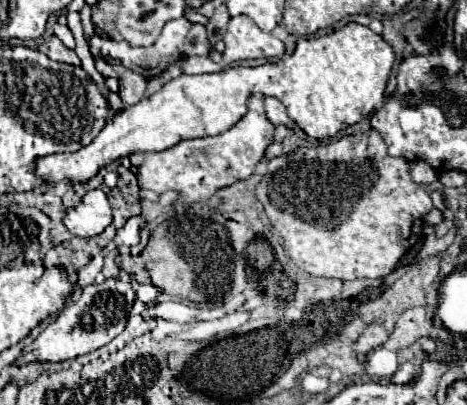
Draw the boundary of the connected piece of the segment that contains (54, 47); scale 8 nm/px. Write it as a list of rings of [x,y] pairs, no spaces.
[[[50,36],[42,46],[38,46],[50,60],[56,60],[56,62],[66,62],[66,64],[74,64],[78,66],[80,60],[76,56],[74,50],[68,50],[56,36]]]

